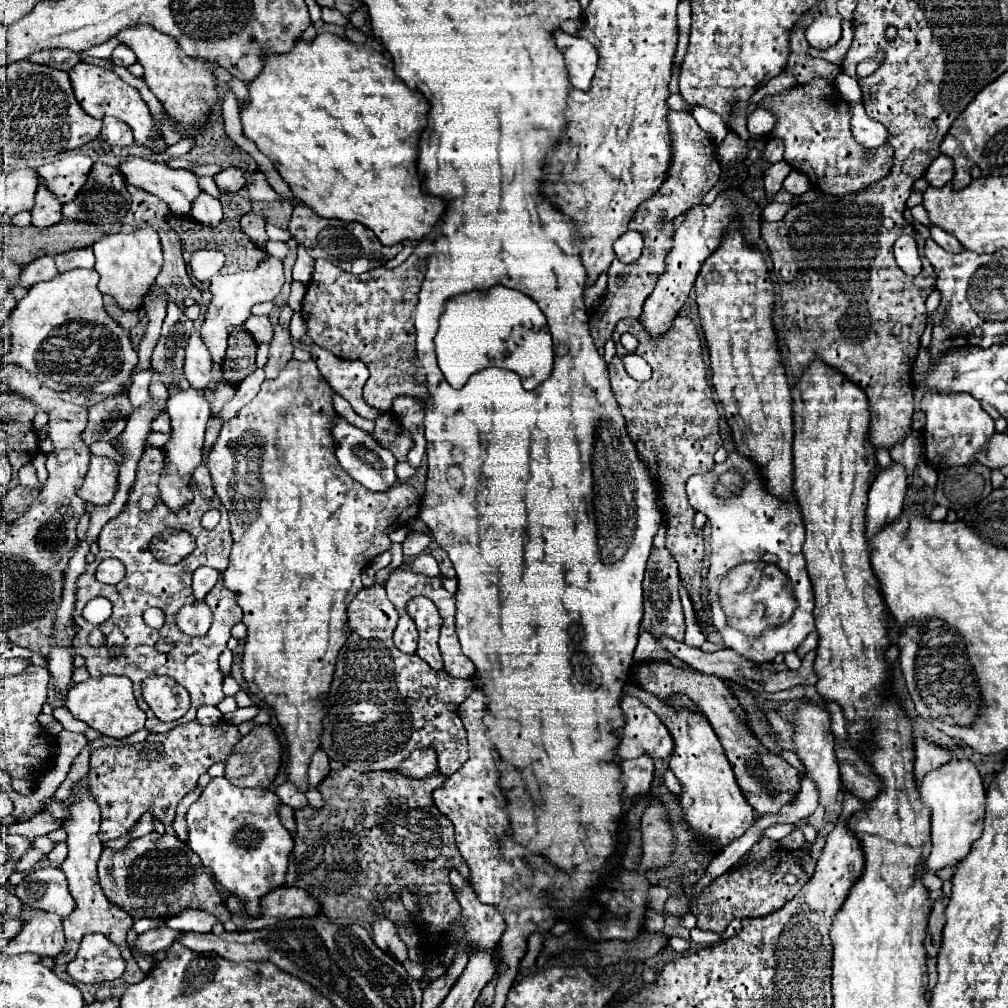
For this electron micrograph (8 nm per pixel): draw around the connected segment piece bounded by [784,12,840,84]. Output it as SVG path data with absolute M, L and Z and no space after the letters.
M806 12L792 28L792 32L790 32L790 58L788 58L784 70L790 72L802 84L812 78L826 78L828 82L834 82L840 68L834 66L832 62L826 62L822 58L812 58L808 54L810 46L804 40L804 30L810 24L812 24L812 16Z

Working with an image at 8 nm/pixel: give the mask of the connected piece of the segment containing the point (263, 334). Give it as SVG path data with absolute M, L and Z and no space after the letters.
M248 316L248 320L242 324L246 332L254 336L256 342L270 342L272 340L272 324L268 316Z

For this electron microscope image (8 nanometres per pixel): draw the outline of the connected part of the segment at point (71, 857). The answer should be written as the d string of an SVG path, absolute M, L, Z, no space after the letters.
M82 776L80 780L76 780L76 782L72 784L72 800L70 800L70 804L68 804L66 808L68 808L68 818L64 820L62 828L64 828L66 834L68 834L68 840L66 840L66 842L68 842L68 858L64 860L64 864L62 864L60 868L62 868L62 872L64 872L66 878L68 878L68 888L70 888L70 894L74 896L74 900L76 900L76 908L74 908L74 912L72 912L70 916L64 918L64 934L66 934L66 950L68 950L68 952L60 952L58 956L53 958L54 968L52 968L52 970L54 970L54 974L58 974L62 980L72 980L72 978L68 978L68 974L64 972L64 962L76 954L78 944L80 944L80 940L82 940L84 934L88 934L88 932L100 932L100 934L104 934L114 946L120 948L120 952L124 954L124 962L126 962L126 970L124 970L122 978L116 980L112 986L140 982L146 974L138 968L138 964L136 964L136 960L132 958L130 948L128 948L128 944L126 944L126 932L132 928L132 922L134 922L134 920L132 920L124 910L120 910L118 906L112 906L112 904L106 900L106 896L104 896L104 892L102 892L102 888L100 888L100 884L98 884L96 862L98 862L100 852L102 852L102 842L100 842L100 838L98 838L98 830L100 830L100 808L98 808L98 802L94 800L94 796L92 796L92 792L90 792L90 788L88 788L88 778L86 778L86 776Z

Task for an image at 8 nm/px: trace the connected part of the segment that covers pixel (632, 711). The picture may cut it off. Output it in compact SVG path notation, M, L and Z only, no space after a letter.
M626 696L622 700L624 734L616 748L616 754L626 758L638 758L648 754L650 758L668 758L674 750L672 736L660 718L638 698Z

